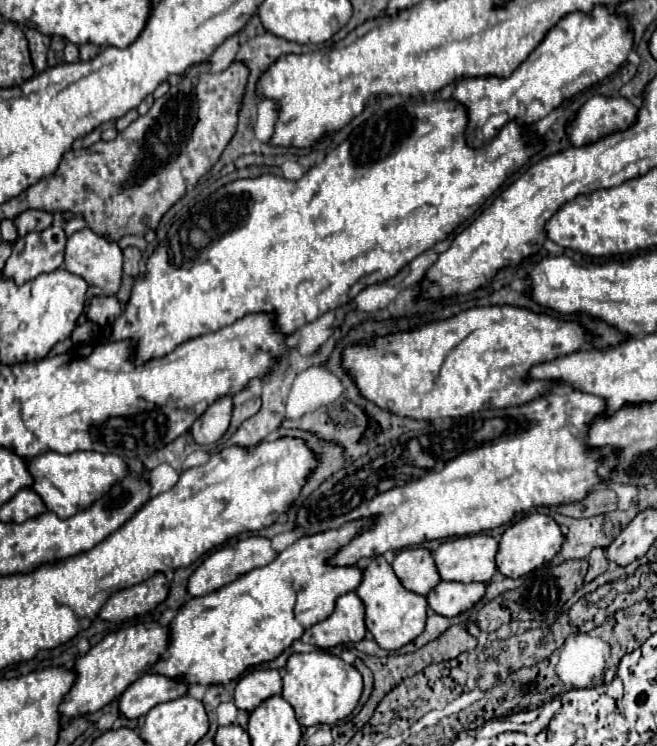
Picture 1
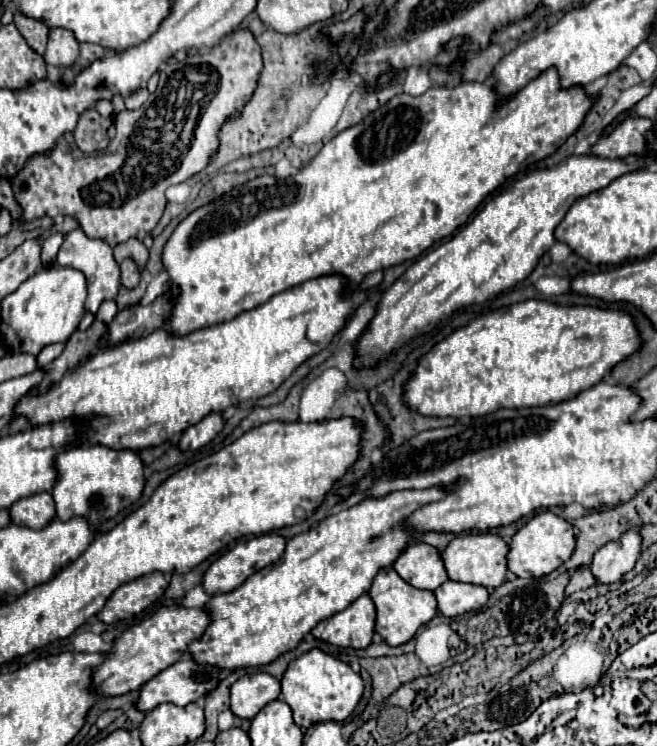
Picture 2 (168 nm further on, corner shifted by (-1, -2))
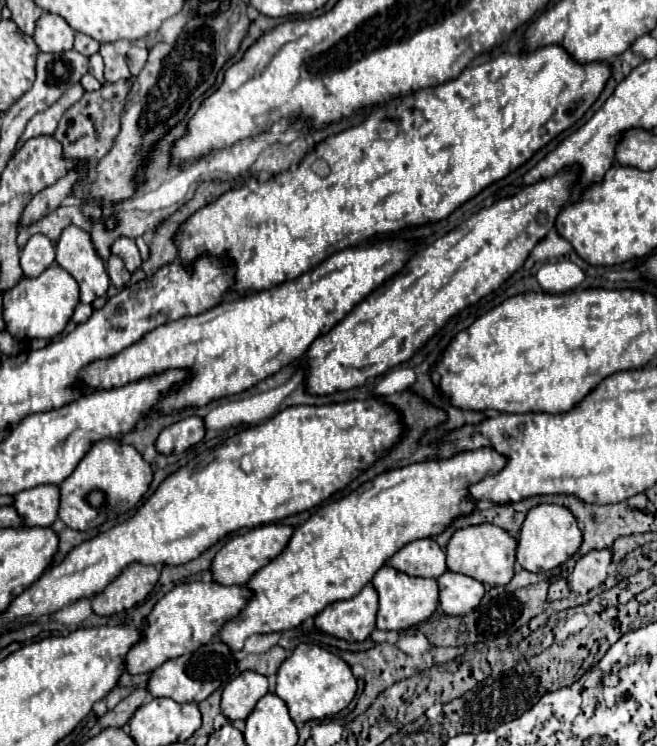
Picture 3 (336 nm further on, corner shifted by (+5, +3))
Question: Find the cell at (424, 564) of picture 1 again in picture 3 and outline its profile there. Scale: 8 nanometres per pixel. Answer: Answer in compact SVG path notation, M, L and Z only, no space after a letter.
M416 539L408 543L388 563L412 577L440 577L448 569L446 553L434 539Z

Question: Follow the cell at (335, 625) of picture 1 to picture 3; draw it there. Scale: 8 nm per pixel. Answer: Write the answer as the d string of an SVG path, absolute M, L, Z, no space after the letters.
M368 583L358 595L336 601L316 615L316 627L332 637L346 641L364 641L376 629L378 593Z

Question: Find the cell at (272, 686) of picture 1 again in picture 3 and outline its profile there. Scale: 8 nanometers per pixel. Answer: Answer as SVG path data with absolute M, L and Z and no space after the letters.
M244 671L224 687L220 703L222 713L230 721L236 719L244 721L252 713L258 699L262 699L266 693L268 693L268 679L256 671Z

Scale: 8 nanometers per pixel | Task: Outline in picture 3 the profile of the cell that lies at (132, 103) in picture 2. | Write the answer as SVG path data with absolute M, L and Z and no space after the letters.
M102 43L98 53L104 59L104 77L106 77L106 81L118 81L122 77L130 77L130 71L128 71L128 65L126 65L124 57L114 51L112 43Z

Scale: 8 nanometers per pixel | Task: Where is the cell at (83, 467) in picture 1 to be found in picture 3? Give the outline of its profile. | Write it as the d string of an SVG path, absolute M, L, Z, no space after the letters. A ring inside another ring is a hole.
M102 439L90 447L84 459L78 463L74 473L60 485L60 511L58 517L70 527L78 531L94 529L106 523L110 517L118 517L144 497L152 483L152 465L142 459L142 455L130 447L122 445L114 439ZM100 491L100 509L92 503L92 493Z

